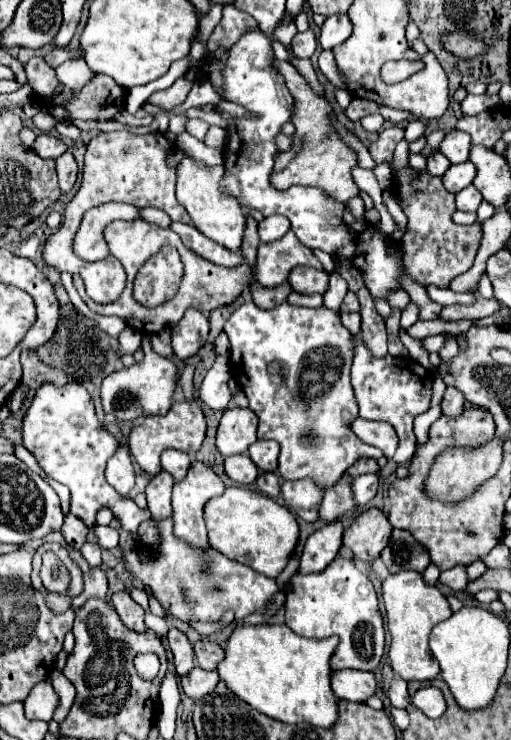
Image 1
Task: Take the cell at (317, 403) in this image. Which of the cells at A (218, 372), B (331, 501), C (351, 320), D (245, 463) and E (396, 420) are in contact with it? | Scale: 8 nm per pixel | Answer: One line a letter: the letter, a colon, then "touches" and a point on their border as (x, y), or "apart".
A: touches (229, 367)
B: touches (335, 482)
C: touches (345, 326)
D: apart
E: touches (350, 378)

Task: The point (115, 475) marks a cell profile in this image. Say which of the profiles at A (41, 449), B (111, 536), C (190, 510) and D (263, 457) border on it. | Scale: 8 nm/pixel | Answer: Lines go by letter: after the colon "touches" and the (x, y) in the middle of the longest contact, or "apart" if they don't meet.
A: touches (105, 475)
B: apart
C: apart
D: apart

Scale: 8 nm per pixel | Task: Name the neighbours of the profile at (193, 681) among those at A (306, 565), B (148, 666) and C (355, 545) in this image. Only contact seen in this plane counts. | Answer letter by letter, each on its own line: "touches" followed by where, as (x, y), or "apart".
A: apart
B: apart
C: apart

